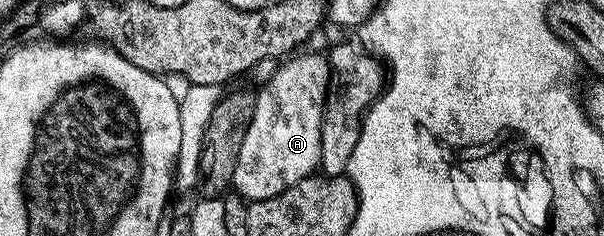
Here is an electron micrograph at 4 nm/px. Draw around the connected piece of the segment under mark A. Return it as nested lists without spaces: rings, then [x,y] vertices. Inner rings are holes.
[[[326,54],[298,55],[280,62],[276,66],[280,67],[268,77],[267,84],[255,95],[253,117],[249,121],[245,141],[241,141],[241,157],[237,157],[237,169],[233,169],[231,178],[234,194],[248,201],[277,197],[285,193],[285,189],[297,185],[297,181],[312,178],[320,170],[323,161],[321,129],[323,117],[329,110],[327,86],[332,86],[333,72]]]

